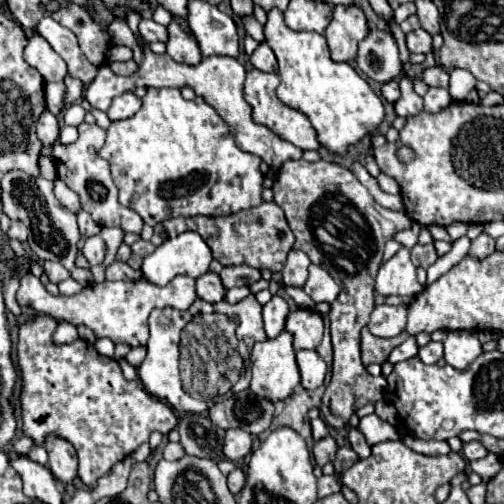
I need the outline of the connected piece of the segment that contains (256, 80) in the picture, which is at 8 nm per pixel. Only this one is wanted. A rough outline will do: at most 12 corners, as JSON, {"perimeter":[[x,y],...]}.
{"perimeter":[[246,73],[256,121],[300,149],[318,149],[310,119],[276,97],[280,77]]}

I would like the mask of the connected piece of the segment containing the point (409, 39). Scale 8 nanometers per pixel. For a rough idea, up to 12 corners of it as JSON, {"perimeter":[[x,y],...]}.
{"perimeter":[[424,29],[406,35],[410,53],[430,53],[432,35]]}

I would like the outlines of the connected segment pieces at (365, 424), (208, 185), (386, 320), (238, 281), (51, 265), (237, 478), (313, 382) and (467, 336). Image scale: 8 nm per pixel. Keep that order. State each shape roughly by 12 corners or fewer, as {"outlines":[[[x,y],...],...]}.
{"outlines":[[[374,413],[362,417],[356,429],[370,447],[400,439],[396,427]],[[148,89],[98,153],[148,225],[262,203],[202,97]],[[404,305],[374,307],[368,329],[396,337],[406,329]],[[242,263],[224,267],[220,279],[226,289],[252,285],[260,271]],[[44,261],[42,269],[52,283],[60,283],[70,273],[56,261]],[[236,467],[228,475],[228,489],[238,495],[244,487],[244,473]],[[296,351],[304,389],[324,383],[326,363],[316,351]],[[450,331],[444,359],[466,369],[482,353],[476,331]]]}

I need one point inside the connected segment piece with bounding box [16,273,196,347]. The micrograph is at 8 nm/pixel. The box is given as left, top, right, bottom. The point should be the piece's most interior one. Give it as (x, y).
(119, 310)

